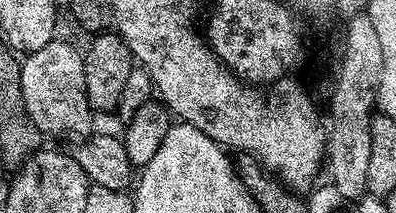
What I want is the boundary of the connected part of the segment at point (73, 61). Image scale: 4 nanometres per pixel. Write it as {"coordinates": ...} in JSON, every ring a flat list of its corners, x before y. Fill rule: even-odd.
{"coordinates":[[53,40,34,54,25,55,22,62,22,74,21,87,23,88,26,114,43,136,50,137,51,134,54,138,70,138,75,134,76,139,82,140,91,133,90,114,92,115,92,107,86,91,86,63,80,50,69,46,66,42]]}

